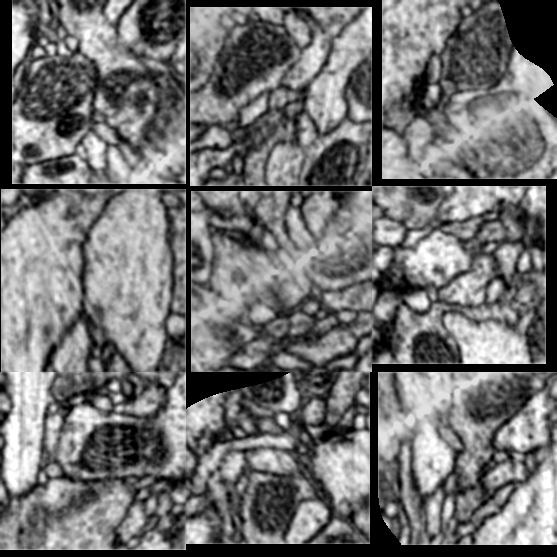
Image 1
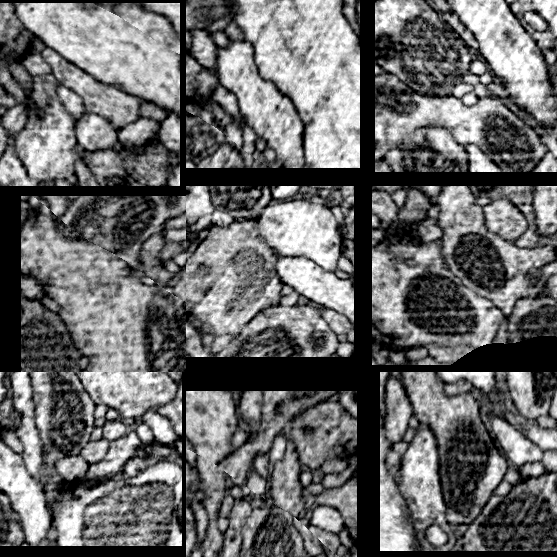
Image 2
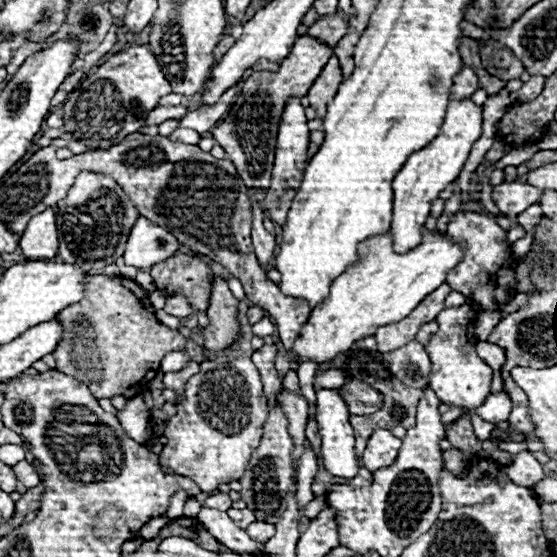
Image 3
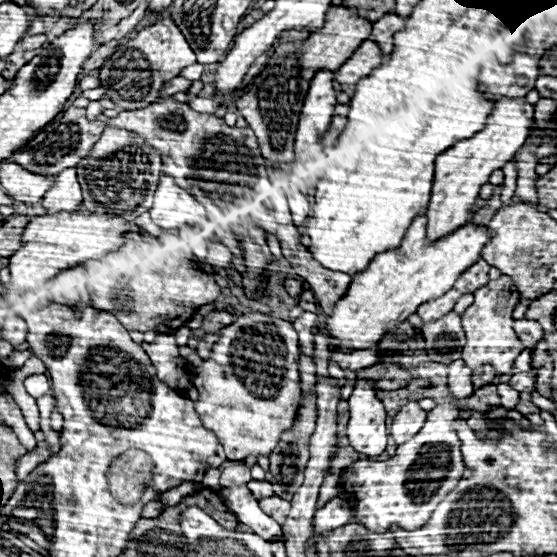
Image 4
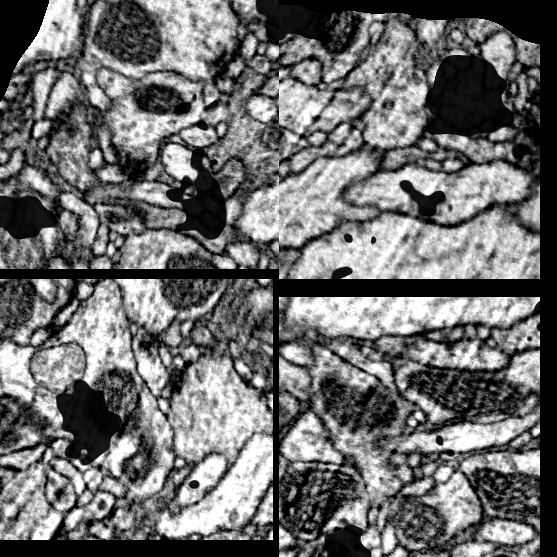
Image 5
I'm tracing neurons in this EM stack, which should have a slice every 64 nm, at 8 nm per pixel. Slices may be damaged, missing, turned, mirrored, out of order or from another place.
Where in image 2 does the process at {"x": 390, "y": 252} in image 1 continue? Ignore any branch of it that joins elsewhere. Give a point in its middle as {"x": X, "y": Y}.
{"x": 71, "y": 103}

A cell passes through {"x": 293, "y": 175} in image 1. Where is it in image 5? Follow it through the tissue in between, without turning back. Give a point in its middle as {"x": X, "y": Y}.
{"x": 200, "y": 135}

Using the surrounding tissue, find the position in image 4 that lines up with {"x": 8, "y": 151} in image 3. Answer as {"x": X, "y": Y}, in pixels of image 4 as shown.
{"x": 39, "y": 110}

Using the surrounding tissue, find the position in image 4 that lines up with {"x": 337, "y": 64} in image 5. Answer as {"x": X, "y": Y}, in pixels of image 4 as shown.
{"x": 544, "y": 311}

